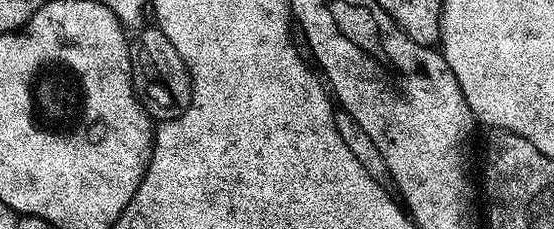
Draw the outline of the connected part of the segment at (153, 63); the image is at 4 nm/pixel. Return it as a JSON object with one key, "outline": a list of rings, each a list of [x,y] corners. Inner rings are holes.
{"outline":[[[147,25],[134,36],[131,49],[131,83],[135,86],[135,95],[148,115],[155,121],[174,121],[180,119],[191,104],[191,75],[181,53],[173,49],[169,37],[161,33],[158,27]]]}

